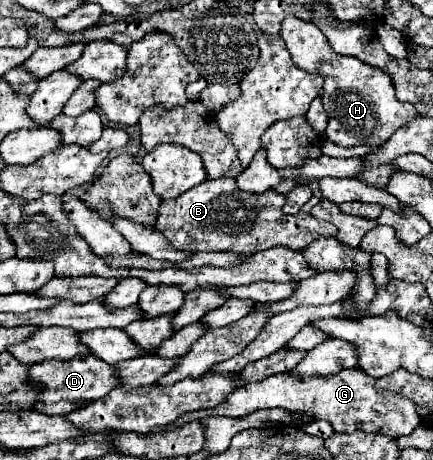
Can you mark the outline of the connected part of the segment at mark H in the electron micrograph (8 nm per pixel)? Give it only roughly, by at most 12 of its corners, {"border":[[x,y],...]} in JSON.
{"border":[[281,22],[291,60],[323,76],[325,136],[387,140],[417,116],[391,76],[335,54],[315,24]]}

